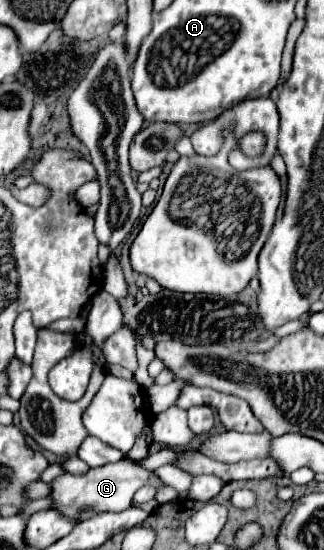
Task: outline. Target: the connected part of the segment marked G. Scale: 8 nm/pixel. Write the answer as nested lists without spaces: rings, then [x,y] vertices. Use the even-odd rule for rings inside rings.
[[[119,460],[115,464],[107,464],[101,468],[89,468],[85,474],[61,474],[51,482],[51,500],[53,500],[53,508],[57,508],[63,516],[75,520],[75,522],[83,522],[87,518],[91,518],[93,514],[99,512],[121,512],[127,510],[131,506],[133,494],[145,486],[159,486],[159,478],[149,472],[143,470],[135,460]]]

